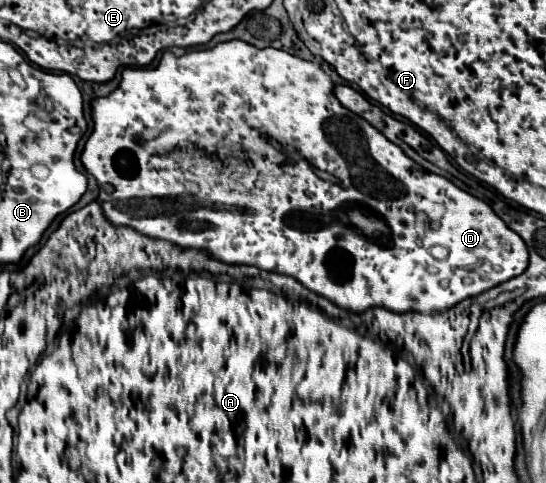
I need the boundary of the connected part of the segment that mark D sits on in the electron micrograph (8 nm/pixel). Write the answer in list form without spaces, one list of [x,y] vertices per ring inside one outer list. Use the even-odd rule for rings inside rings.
[[[229,40],[229,42],[217,44],[215,48],[183,54],[181,58],[175,56],[173,52],[165,52],[161,56],[161,62],[157,64],[157,68],[125,68],[121,80],[123,78],[125,78],[125,82],[119,84],[117,90],[113,90],[105,98],[95,98],[91,102],[93,132],[81,154],[83,168],[91,176],[95,176],[99,188],[103,190],[103,192],[99,192],[95,202],[101,206],[103,216],[109,222],[113,222],[115,226],[131,226],[133,230],[137,230],[143,236],[149,236],[155,240],[167,240],[181,248],[197,248],[197,250],[209,252],[211,256],[215,256],[217,260],[221,260],[225,264],[249,264],[249,266],[257,266],[257,268],[263,268],[269,272],[293,276],[311,292],[315,292],[315,294],[335,302],[339,308],[345,308],[351,312],[363,312],[371,306],[389,308],[393,312],[421,312],[421,314],[443,312],[443,310],[459,304],[465,298],[479,296],[479,294],[523,274],[529,266],[529,252],[527,252],[525,242],[493,212],[493,208],[489,204],[485,204],[483,200],[457,188],[453,182],[449,182],[443,176],[427,174],[415,160],[411,160],[385,134],[381,134],[375,126],[365,122],[365,118],[347,110],[333,94],[333,88],[335,88],[333,78],[317,62],[307,62],[303,58],[291,56],[289,52],[283,52],[277,48],[255,48],[243,40]],[[365,146],[371,148],[371,154],[367,154],[367,156],[361,154],[361,148],[365,148]],[[193,150],[215,152],[223,162],[207,160],[199,152],[193,152]],[[193,184],[199,188],[197,194],[193,194],[193,190],[187,188]],[[349,206],[367,206],[367,208],[373,208],[373,212],[377,212],[377,216],[381,214],[383,216],[381,220],[385,220],[387,228],[391,230],[391,242],[397,240],[397,244],[389,244],[389,246],[377,244],[377,242],[357,234],[353,226],[343,224],[339,220],[339,214],[343,212],[343,208],[349,208]],[[341,230],[345,230],[345,236],[337,236],[337,232],[341,232]],[[433,246],[443,246],[447,250],[447,256],[435,258],[429,252],[429,248],[433,248]]]

